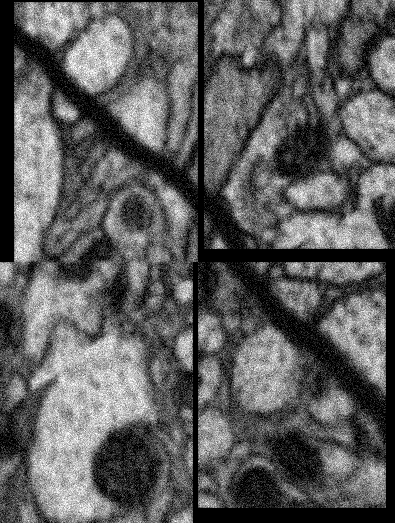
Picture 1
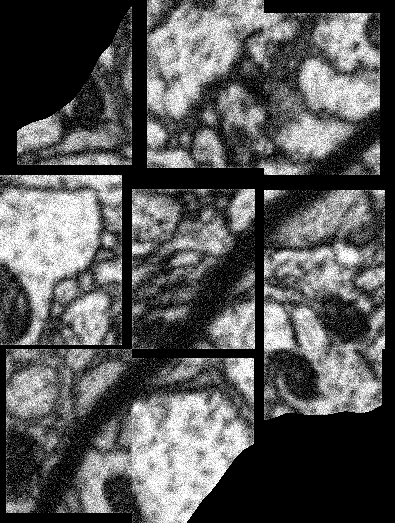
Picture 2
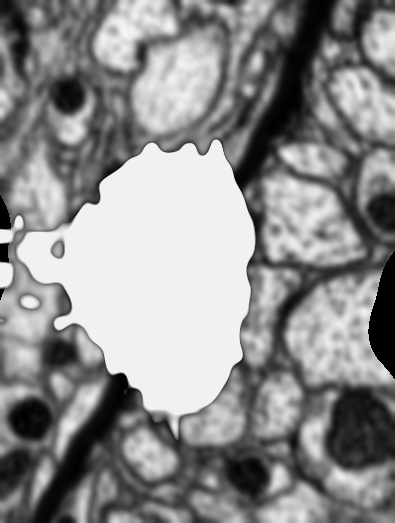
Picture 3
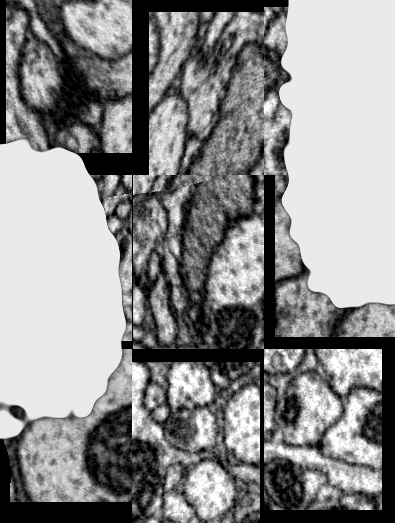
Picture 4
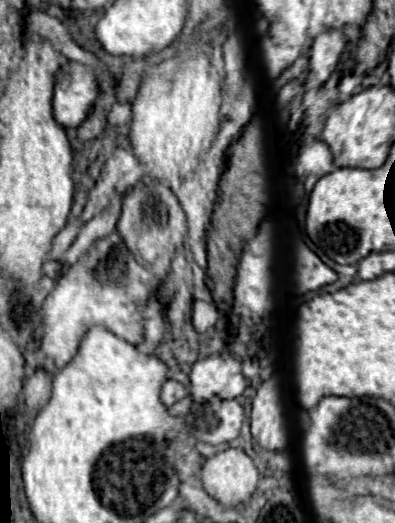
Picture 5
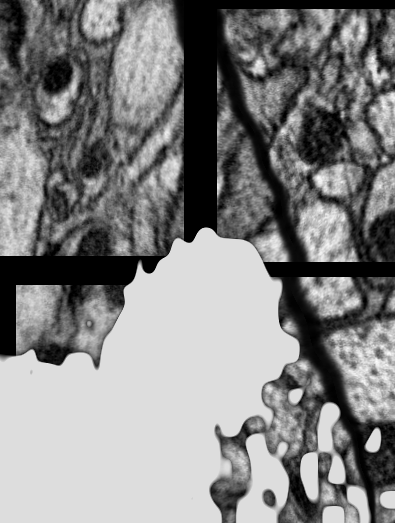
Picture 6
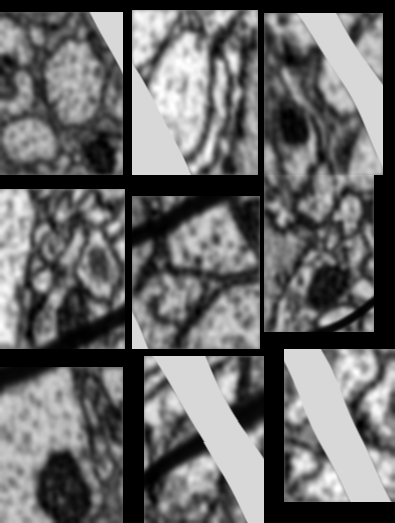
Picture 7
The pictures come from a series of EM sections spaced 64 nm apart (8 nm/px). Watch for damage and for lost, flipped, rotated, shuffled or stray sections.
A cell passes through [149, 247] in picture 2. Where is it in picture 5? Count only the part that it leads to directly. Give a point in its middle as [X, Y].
[153, 317]

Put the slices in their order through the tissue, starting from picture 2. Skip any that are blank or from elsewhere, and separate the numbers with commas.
2, 4, 5, 1, 7, 6, 3

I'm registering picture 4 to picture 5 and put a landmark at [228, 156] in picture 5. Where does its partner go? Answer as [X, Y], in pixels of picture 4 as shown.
[188, 173]

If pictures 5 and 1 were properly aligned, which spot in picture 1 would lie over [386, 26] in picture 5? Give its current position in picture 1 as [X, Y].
[361, 32]

